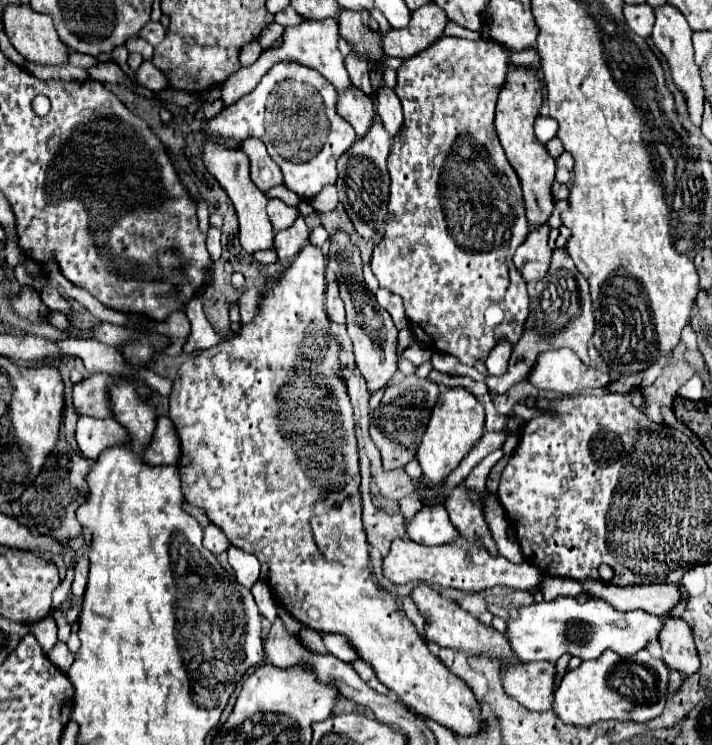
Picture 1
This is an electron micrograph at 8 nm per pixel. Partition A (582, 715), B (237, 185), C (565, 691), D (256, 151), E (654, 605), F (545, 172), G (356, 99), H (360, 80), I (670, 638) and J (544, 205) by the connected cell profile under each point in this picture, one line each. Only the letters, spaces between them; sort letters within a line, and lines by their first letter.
A C
B
D
E
F J
G
H
I

